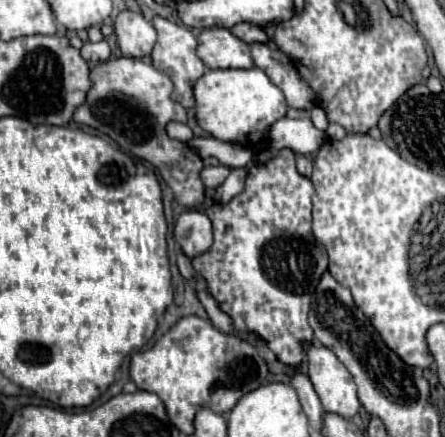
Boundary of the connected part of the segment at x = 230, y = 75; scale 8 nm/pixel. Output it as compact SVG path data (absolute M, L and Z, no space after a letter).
M258 67L252 69L208 69L194 85L196 119L204 131L220 141L258 147L266 141L268 129L288 111L284 93Z

